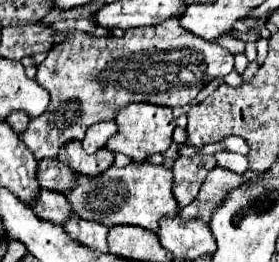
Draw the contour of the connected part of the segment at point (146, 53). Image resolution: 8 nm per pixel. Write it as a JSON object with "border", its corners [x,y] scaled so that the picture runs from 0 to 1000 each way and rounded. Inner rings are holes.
{"border":[[[602,73],[588,88],[545,103],[487,103],[459,111],[444,141],[323,141],[294,118],[258,118],[237,164],[194,172],[165,218],[136,248],[129,309],[179,355],[179,401],[158,439],[122,447],[72,523],[79,546],[122,584],[136,615],[165,599],[194,599],[208,569],[244,538],[294,538],[301,508],[323,477],[358,462],[409,462],[416,431],[466,393],[552,393],[595,408],[652,408],[703,378],[738,317],[774,294],[803,294],[839,263],[839,210],[760,156],[717,156],[695,126],[652,111],[638,73]]]}

